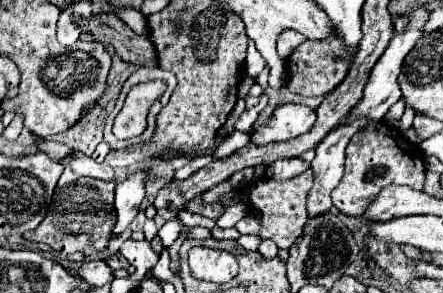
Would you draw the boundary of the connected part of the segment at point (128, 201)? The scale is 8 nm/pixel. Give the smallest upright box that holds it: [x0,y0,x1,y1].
[113,169,149,235]

